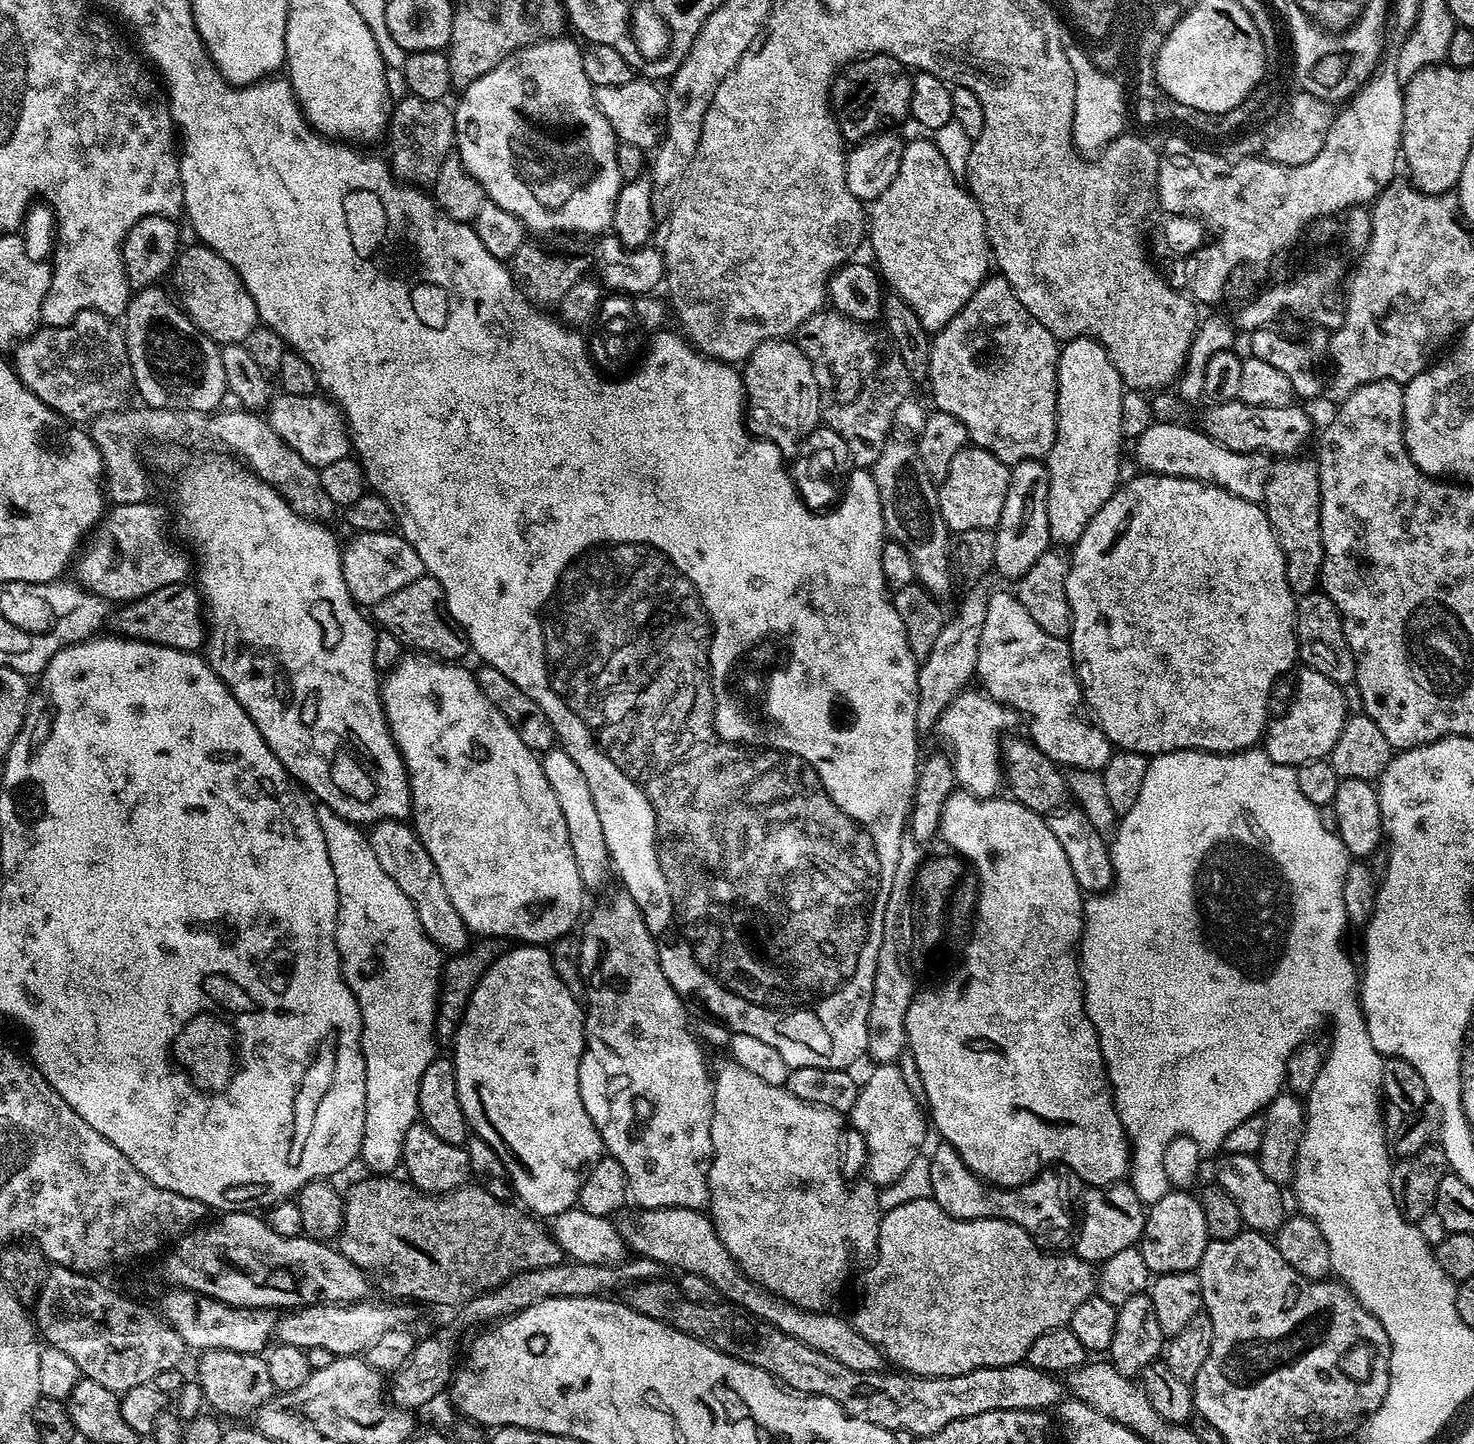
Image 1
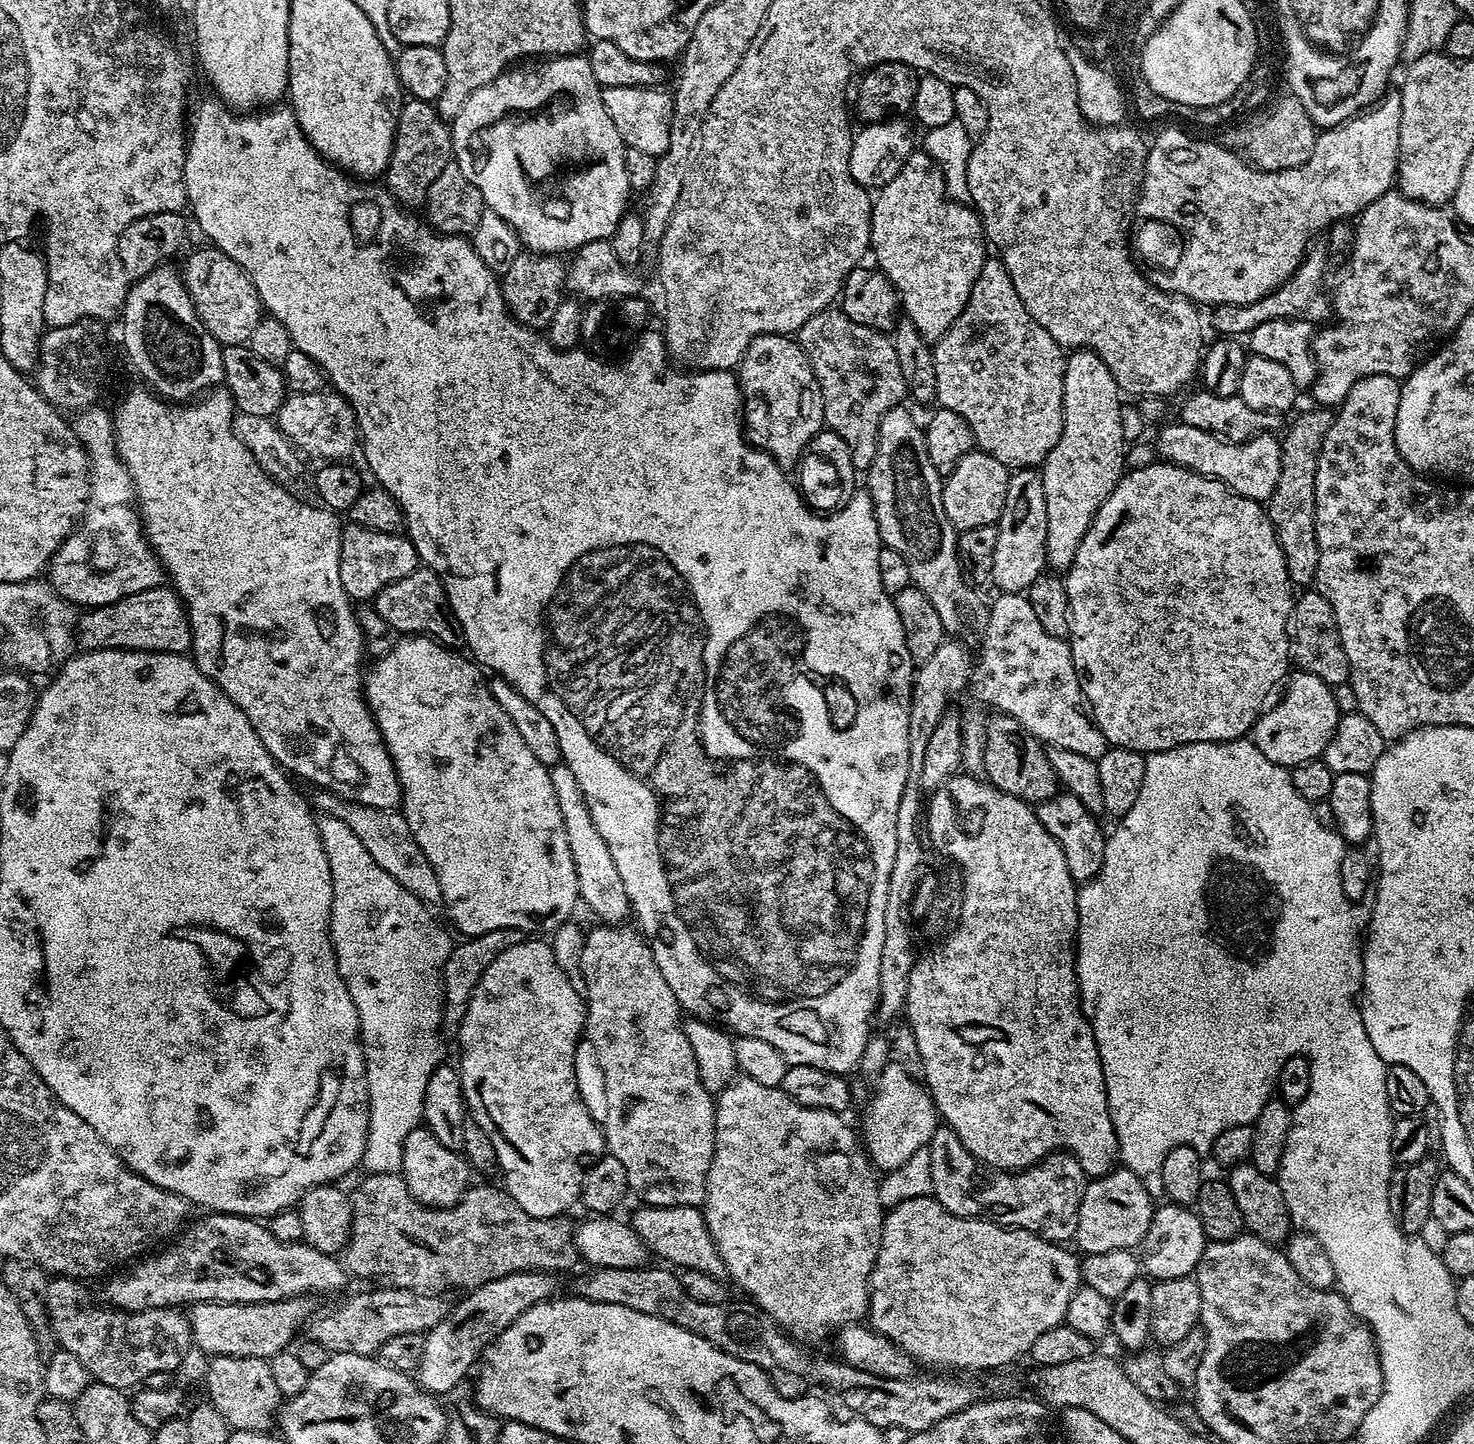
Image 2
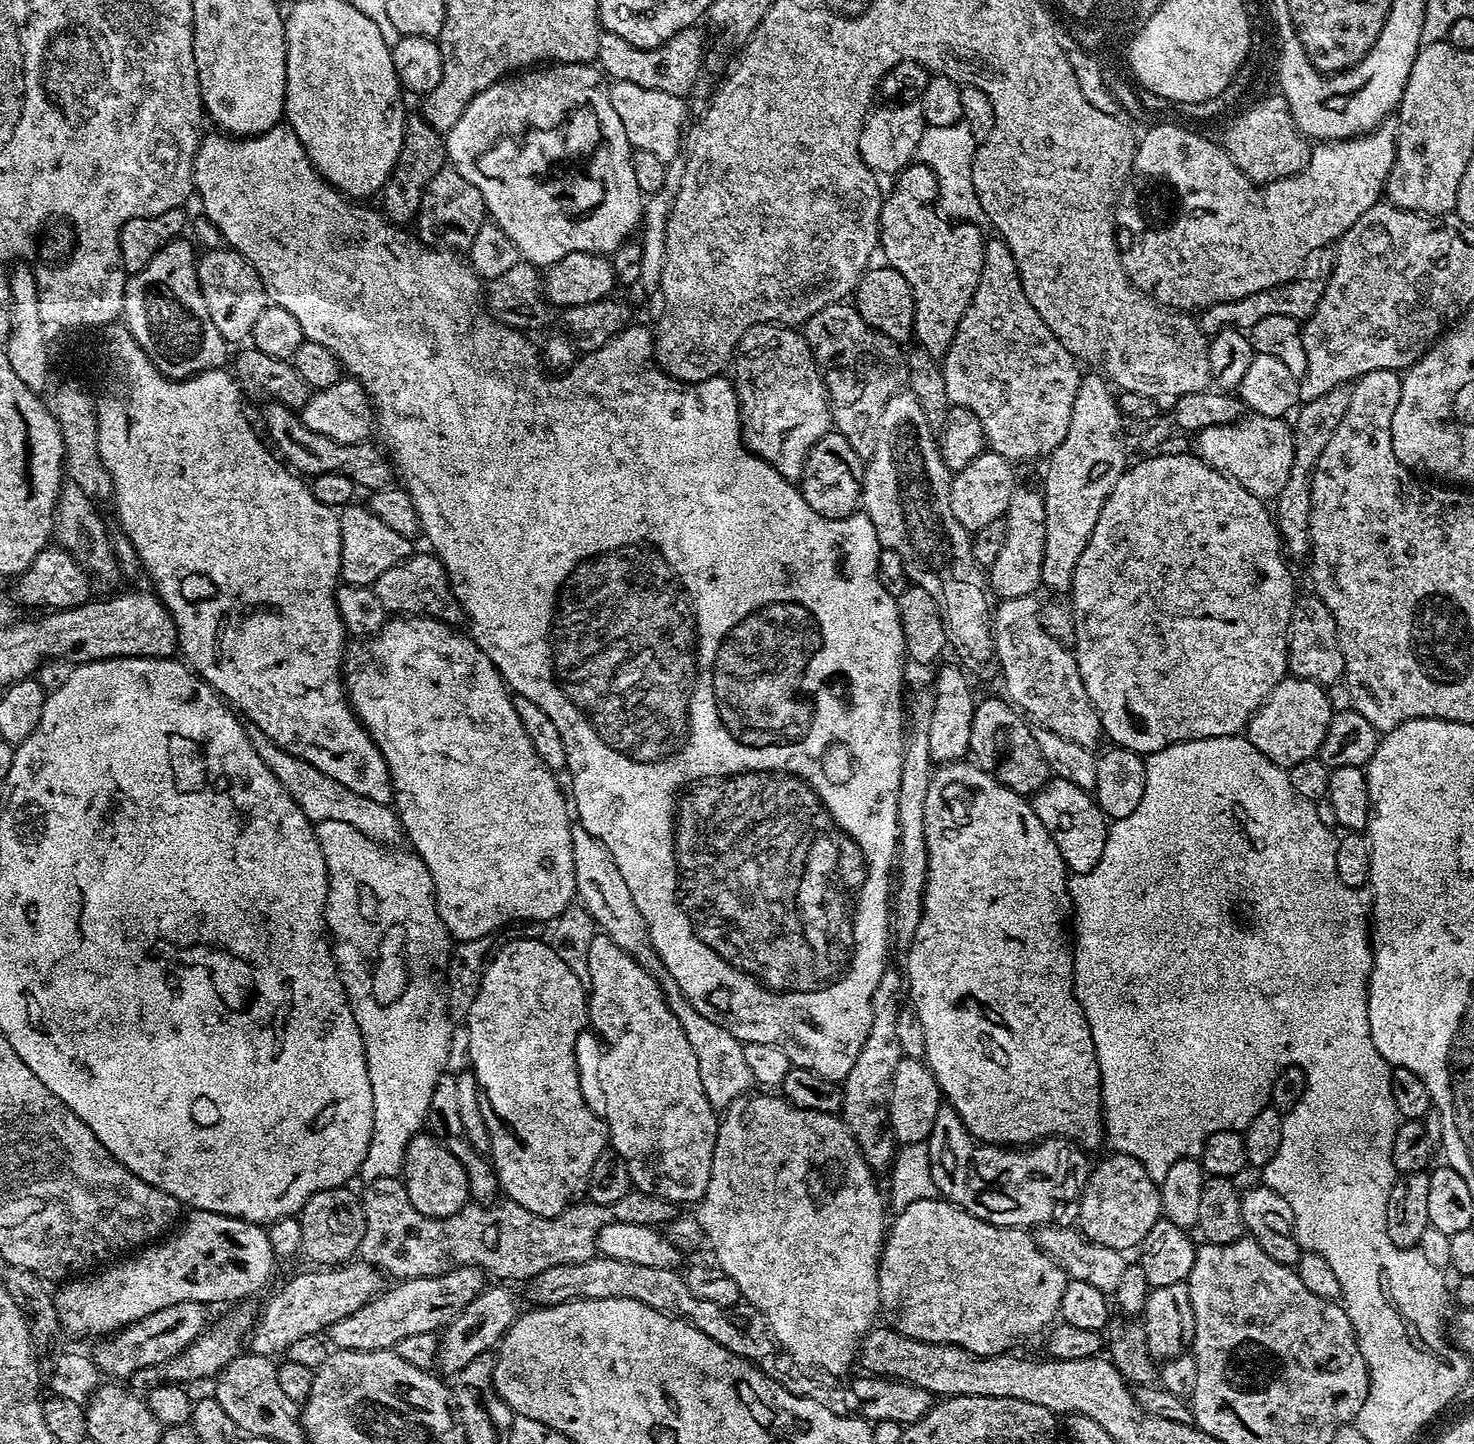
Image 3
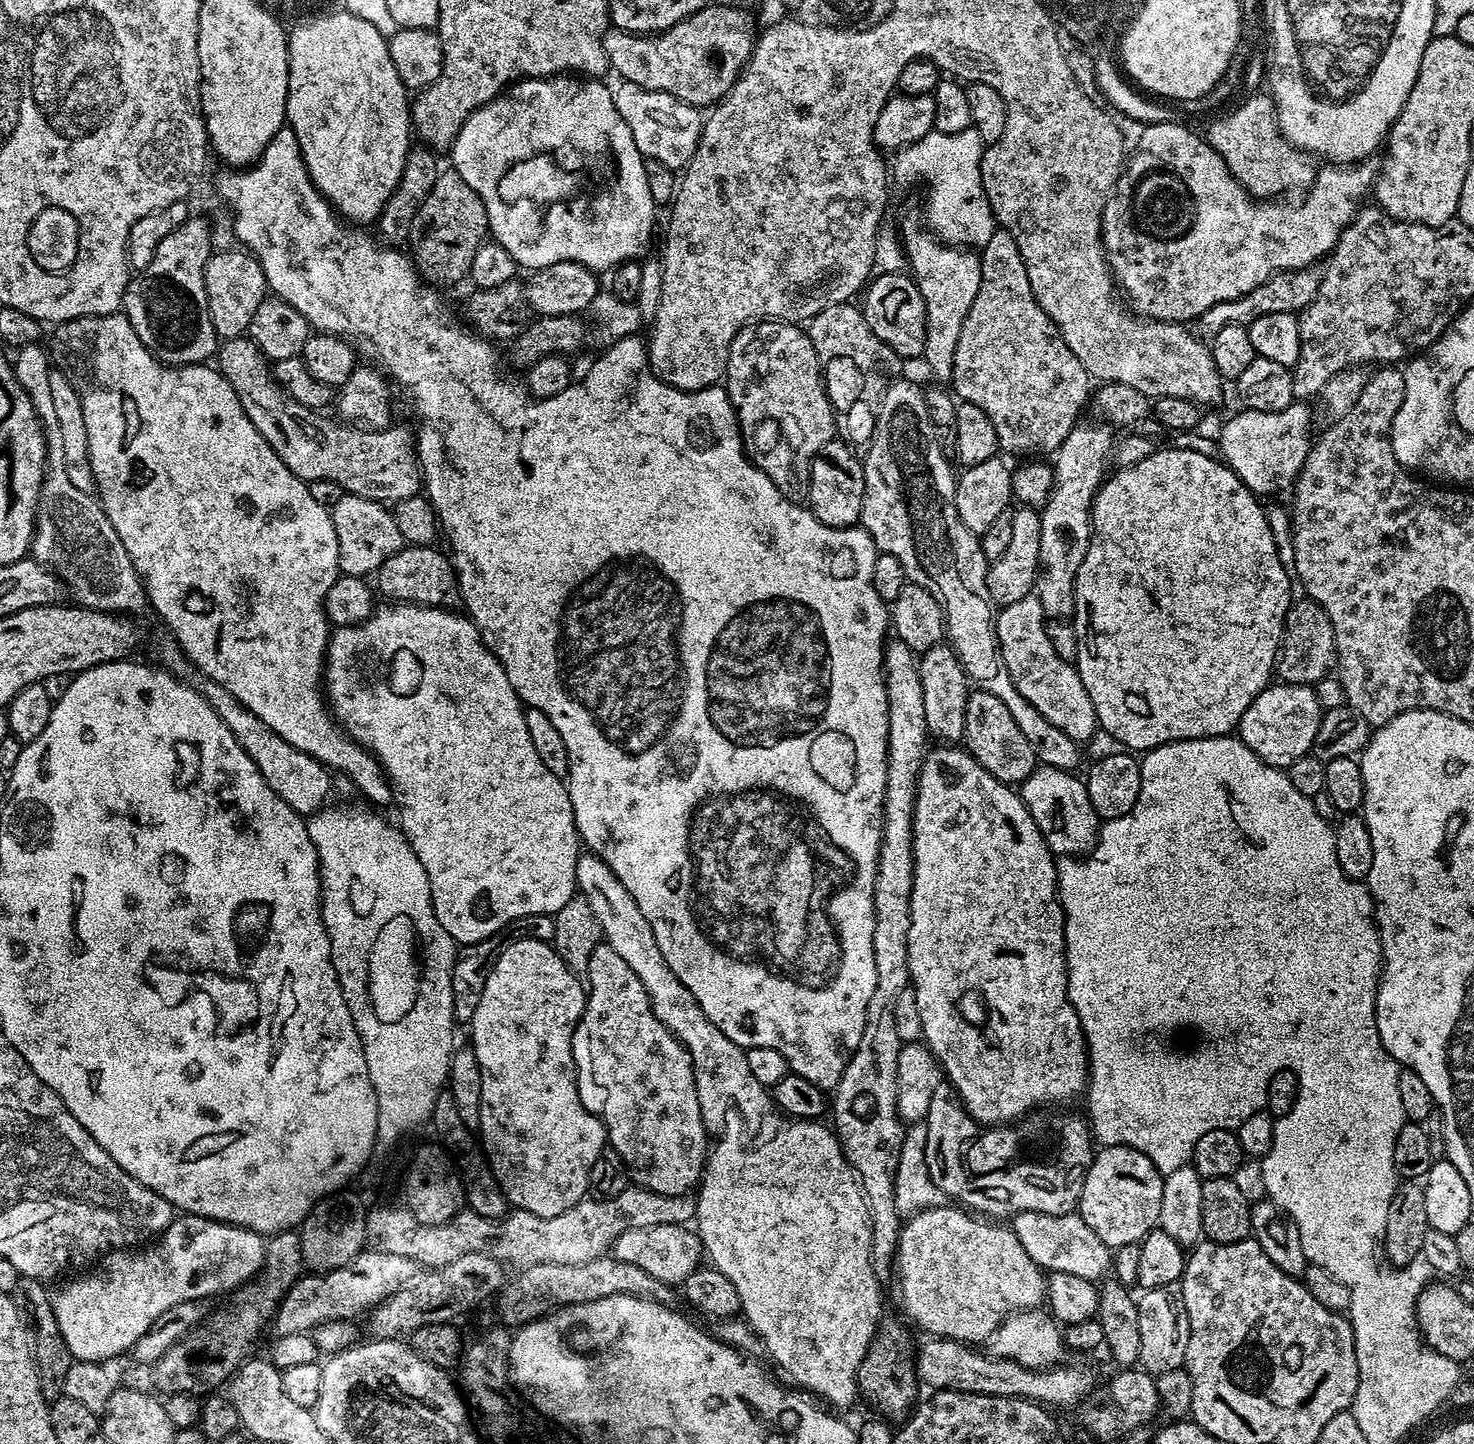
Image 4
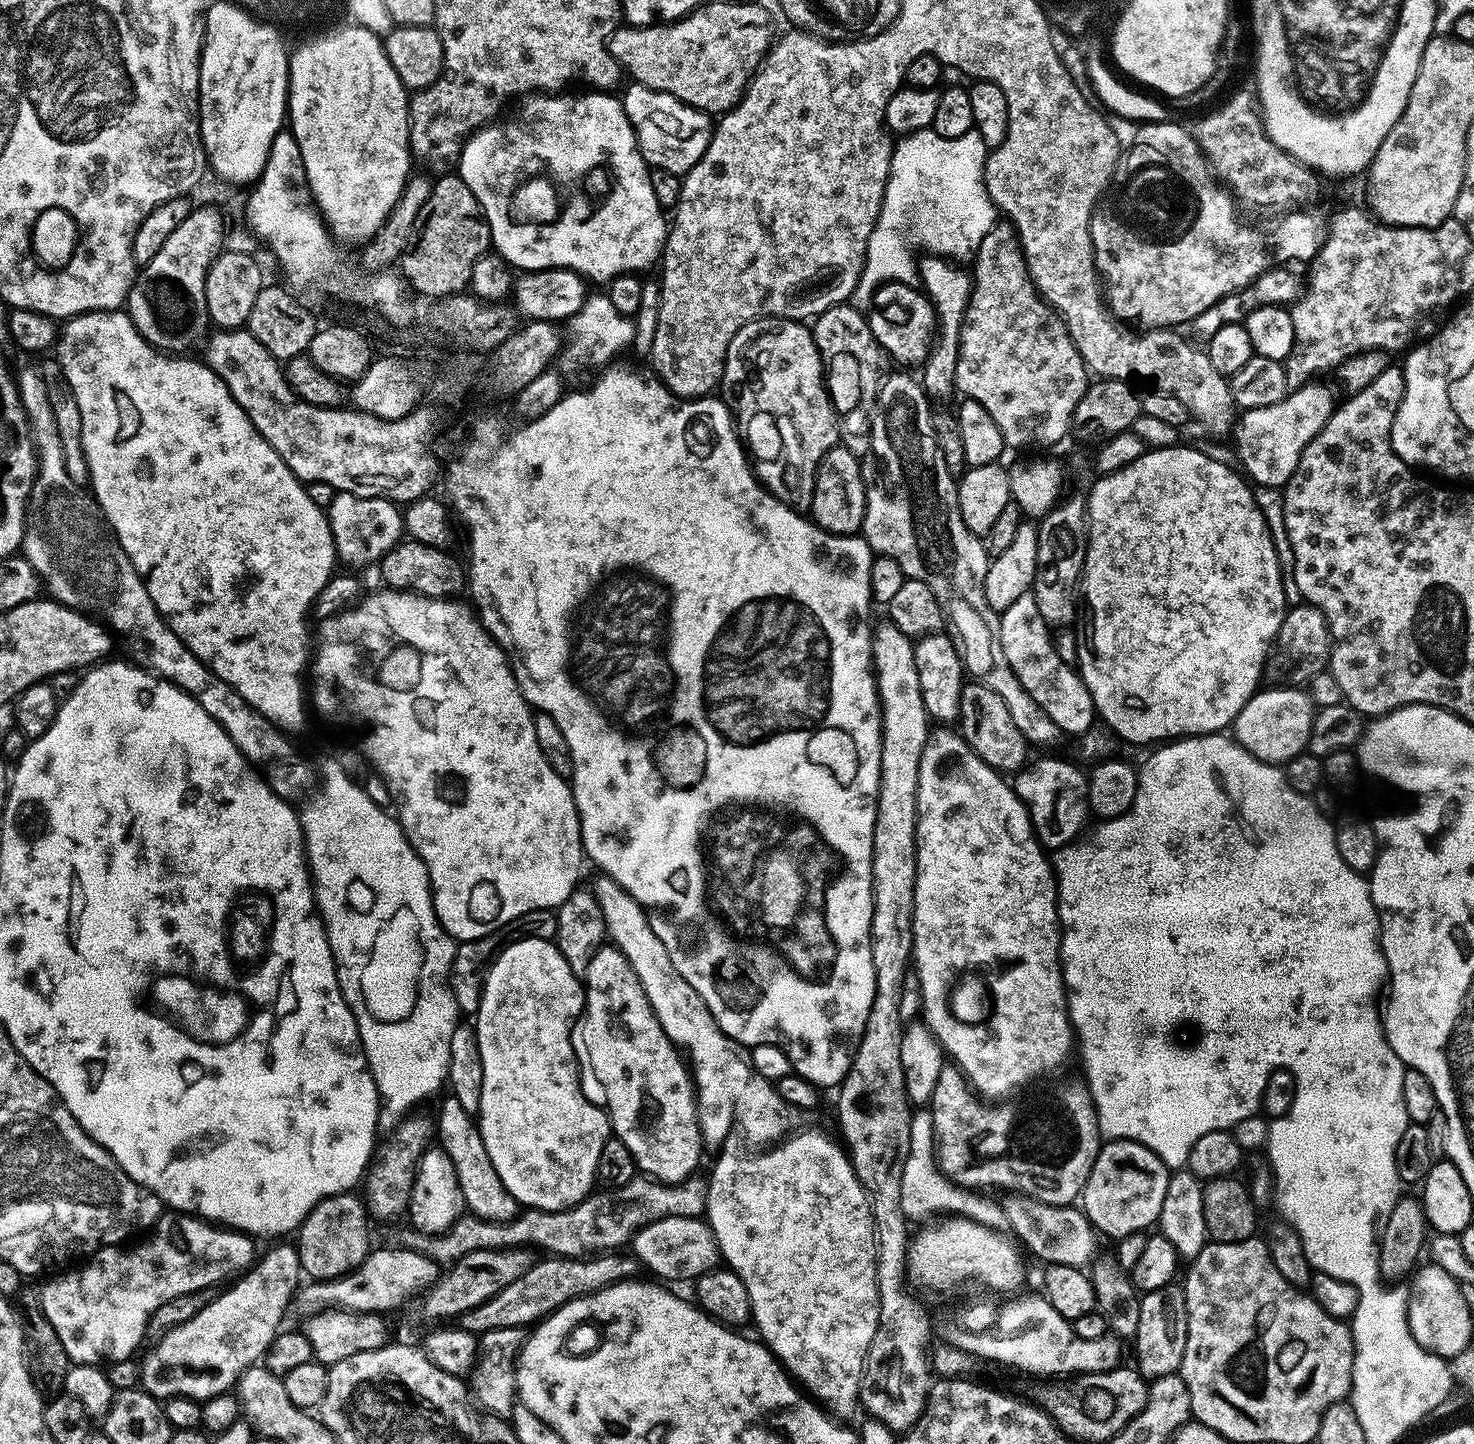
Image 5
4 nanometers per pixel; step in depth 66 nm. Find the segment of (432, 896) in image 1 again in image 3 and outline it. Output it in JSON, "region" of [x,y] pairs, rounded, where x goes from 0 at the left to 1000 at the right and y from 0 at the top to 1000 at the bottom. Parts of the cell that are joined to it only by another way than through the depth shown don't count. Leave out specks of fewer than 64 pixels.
{"region":[[[169,503],[168,510],[172,519],[175,519],[175,525],[178,525],[180,530],[183,530],[183,536],[186,536],[189,542],[191,542],[197,553],[199,553],[202,561],[205,561],[205,564],[208,564],[212,571],[222,568],[235,569],[235,572],[240,572],[240,575],[248,578],[248,580],[258,586],[267,586],[266,584],[273,582],[271,566],[269,565],[268,559],[254,555],[254,553],[246,553],[246,550],[240,550],[240,547],[232,544],[232,542],[227,542],[227,539],[218,536],[218,533],[210,530],[209,528],[205,528],[205,525],[199,525],[198,522],[192,521],[188,515],[183,514],[183,511],[180,511],[180,508],[178,508],[178,506]]]}

